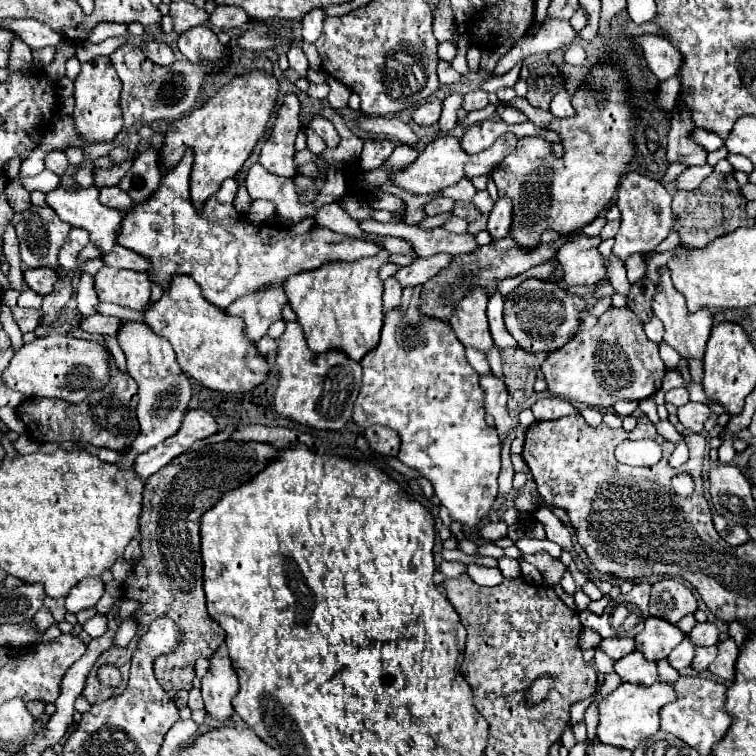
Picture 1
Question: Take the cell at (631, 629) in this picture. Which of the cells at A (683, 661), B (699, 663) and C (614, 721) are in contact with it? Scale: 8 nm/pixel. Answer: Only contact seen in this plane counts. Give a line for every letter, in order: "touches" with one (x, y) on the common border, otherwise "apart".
A: apart
B: apart
C: apart

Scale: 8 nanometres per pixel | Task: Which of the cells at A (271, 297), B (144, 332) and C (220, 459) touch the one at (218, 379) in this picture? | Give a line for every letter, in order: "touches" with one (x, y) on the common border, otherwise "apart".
A: touches (244, 325)
B: touches (172, 350)
C: apart

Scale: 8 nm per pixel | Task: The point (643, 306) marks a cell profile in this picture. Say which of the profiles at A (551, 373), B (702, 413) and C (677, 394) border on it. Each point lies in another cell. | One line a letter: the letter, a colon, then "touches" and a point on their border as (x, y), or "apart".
A: touches (635, 314)
B: apart
C: apart

